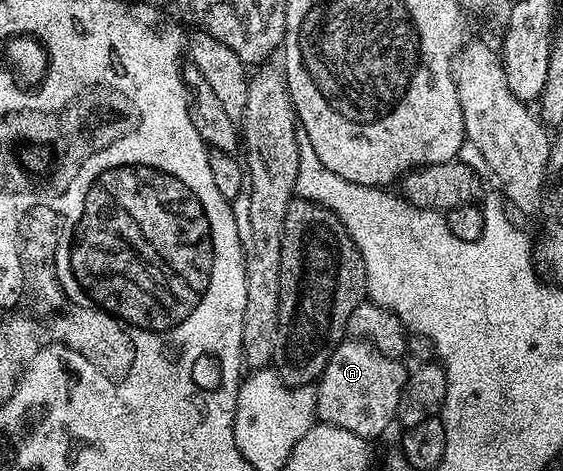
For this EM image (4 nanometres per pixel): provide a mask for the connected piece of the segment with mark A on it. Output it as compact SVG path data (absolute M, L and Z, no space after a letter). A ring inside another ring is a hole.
M340 341L317 382L316 418L322 424L335 426L344 434L356 433L359 439L381 436L390 427L391 421L393 425L396 420L397 403L409 376L409 369L403 363L402 360L386 357L370 341Z

